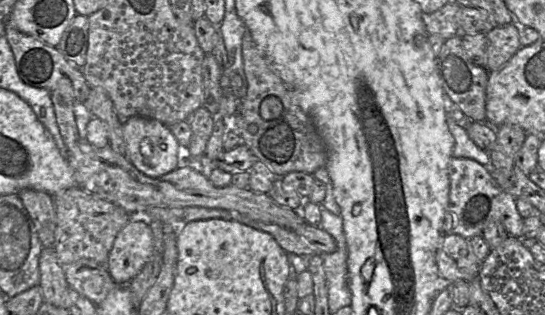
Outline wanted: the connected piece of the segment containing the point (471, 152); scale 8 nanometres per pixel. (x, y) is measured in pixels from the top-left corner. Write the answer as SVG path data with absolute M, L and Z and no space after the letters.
M445 92L443 98L445 102L448 127L455 139L455 145L452 151L453 157L473 159L490 169L491 172L489 152L481 149L473 142L473 140L468 136L463 123L457 123L452 119L450 112L453 102Z

